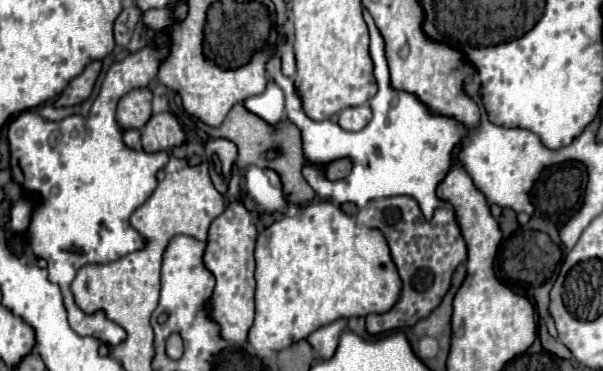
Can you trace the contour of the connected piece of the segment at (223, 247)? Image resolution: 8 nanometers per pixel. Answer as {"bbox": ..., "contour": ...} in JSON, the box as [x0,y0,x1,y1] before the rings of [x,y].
{"bbox":[204,201,254,345],"contour":[[[236,201],[230,203],[226,211],[212,221],[204,255],[206,267],[216,277],[216,289],[212,295],[212,317],[214,321],[218,321],[222,337],[238,345],[248,339],[248,331],[254,323],[254,241],[254,215],[240,201]]]}

